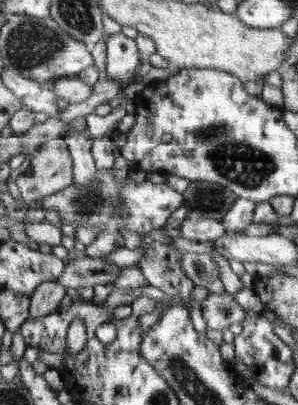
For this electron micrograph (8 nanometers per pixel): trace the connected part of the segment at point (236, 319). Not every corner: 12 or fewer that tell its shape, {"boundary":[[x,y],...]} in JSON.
{"boundary":[[225,291],[199,304],[208,328],[235,330],[247,310]]}

